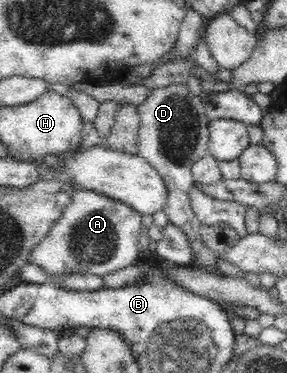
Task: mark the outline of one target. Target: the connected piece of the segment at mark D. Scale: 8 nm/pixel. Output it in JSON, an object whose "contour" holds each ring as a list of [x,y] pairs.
{"contour":[[[172,83],[167,87],[156,88],[146,96],[144,103],[138,105],[139,139],[138,155],[143,157],[158,174],[162,176],[168,197],[164,203],[163,211],[167,214],[169,222],[178,226],[184,234],[192,251],[197,258],[197,265],[210,271],[222,272],[215,267],[216,258],[207,245],[204,245],[200,233],[201,223],[195,216],[194,210],[188,199],[188,192],[195,185],[192,165],[200,157],[208,154],[209,119],[206,116],[204,96],[193,95],[188,91],[188,86],[182,83]]]}

